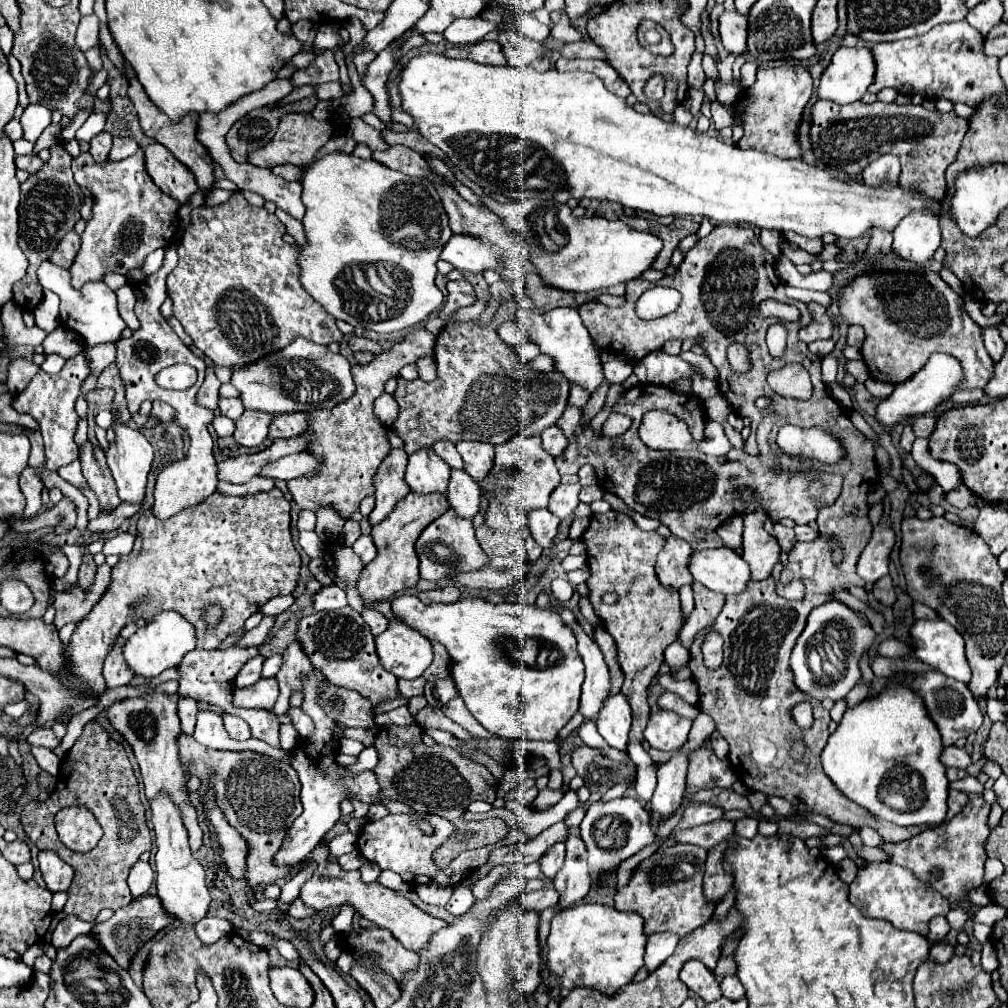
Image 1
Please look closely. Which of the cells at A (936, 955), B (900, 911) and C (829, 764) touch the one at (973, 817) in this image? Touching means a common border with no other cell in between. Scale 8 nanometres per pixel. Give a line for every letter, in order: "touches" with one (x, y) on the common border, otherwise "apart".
A: apart
B: touches (922, 880)
C: touches (935, 825)

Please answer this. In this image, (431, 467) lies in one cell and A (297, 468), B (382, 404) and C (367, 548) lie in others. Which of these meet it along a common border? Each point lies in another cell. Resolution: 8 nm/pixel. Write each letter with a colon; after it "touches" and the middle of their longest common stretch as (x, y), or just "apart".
A: apart
B: apart
C: apart

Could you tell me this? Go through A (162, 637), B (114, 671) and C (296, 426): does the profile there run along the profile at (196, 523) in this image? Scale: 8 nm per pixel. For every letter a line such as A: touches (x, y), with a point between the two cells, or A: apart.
A: touches (180, 615)
B: touches (104, 662)
C: apart

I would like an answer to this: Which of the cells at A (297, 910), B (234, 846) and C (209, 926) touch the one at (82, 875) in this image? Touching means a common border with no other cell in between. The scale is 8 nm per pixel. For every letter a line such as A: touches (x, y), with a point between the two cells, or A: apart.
A: apart
B: apart
C: apart

